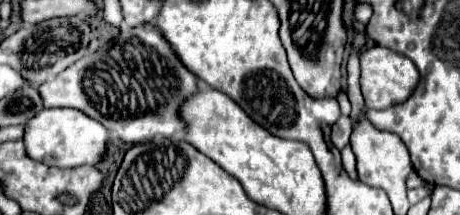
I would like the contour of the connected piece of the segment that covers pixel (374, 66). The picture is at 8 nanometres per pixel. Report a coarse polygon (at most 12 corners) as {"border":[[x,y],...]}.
{"border":[[381,45],[359,55],[367,109],[405,101],[419,81],[405,55]]}

